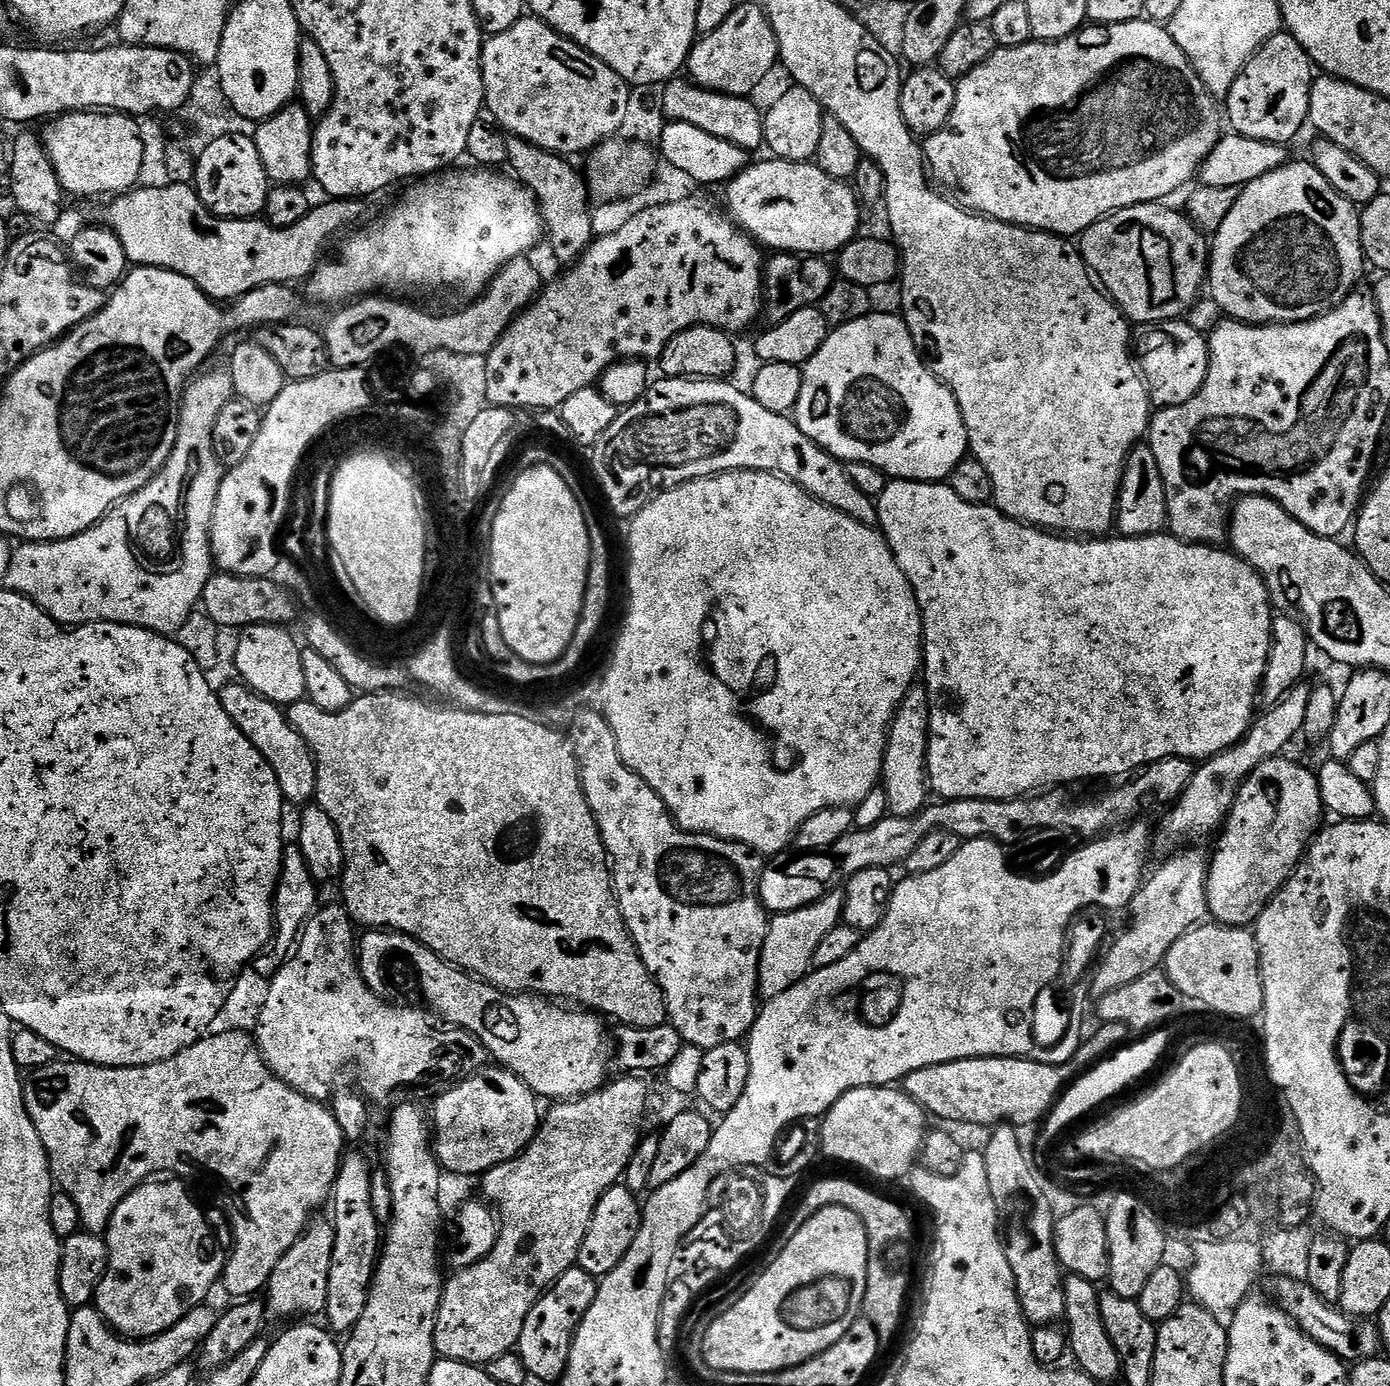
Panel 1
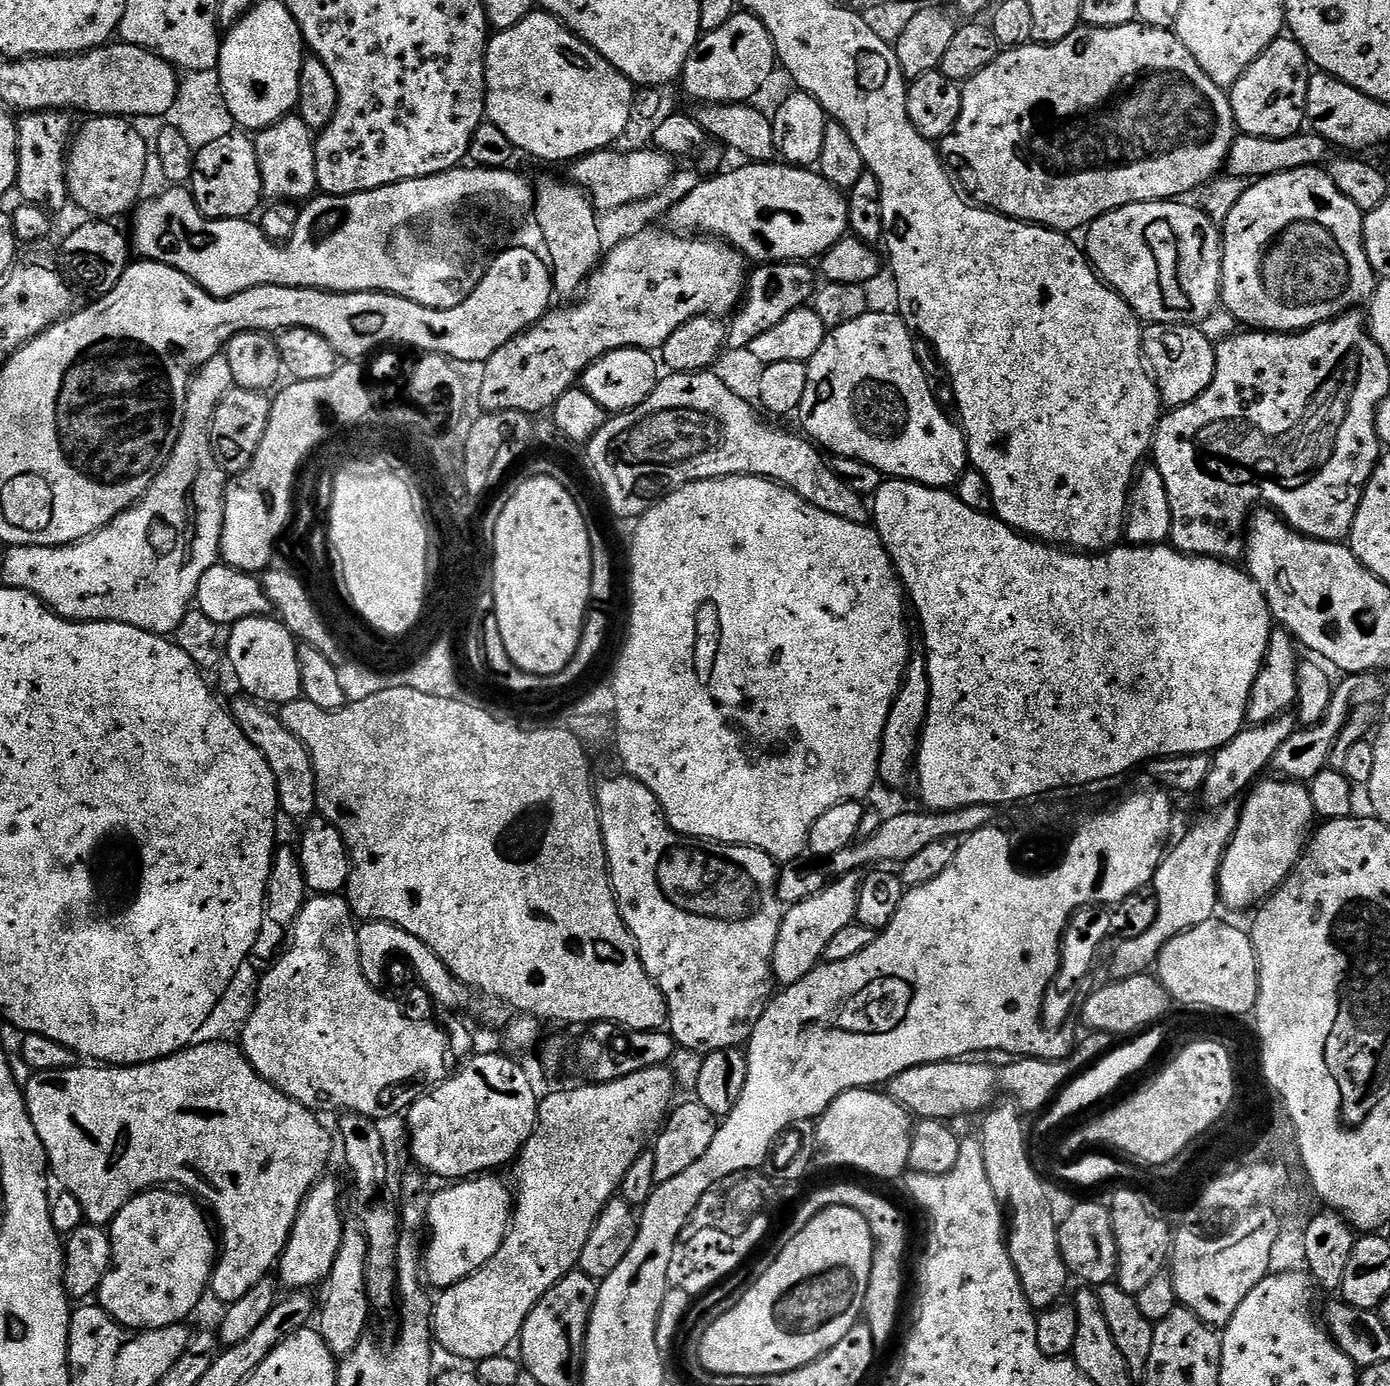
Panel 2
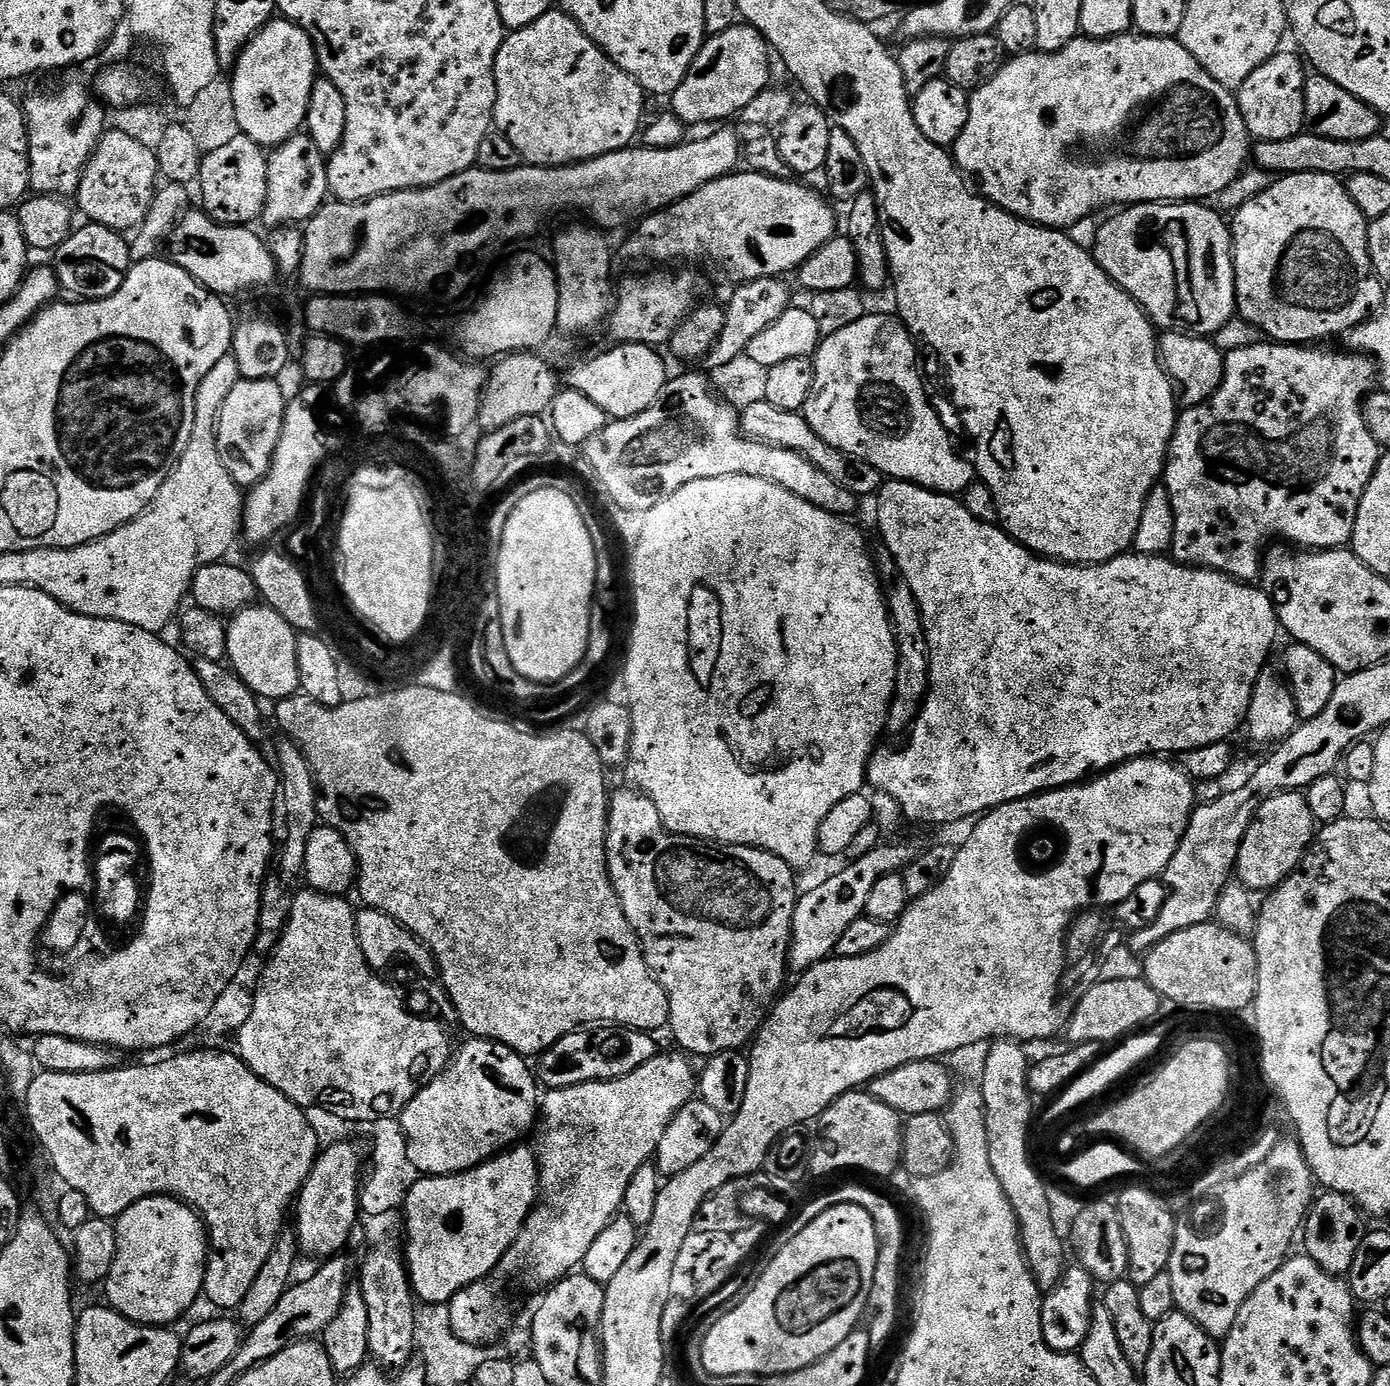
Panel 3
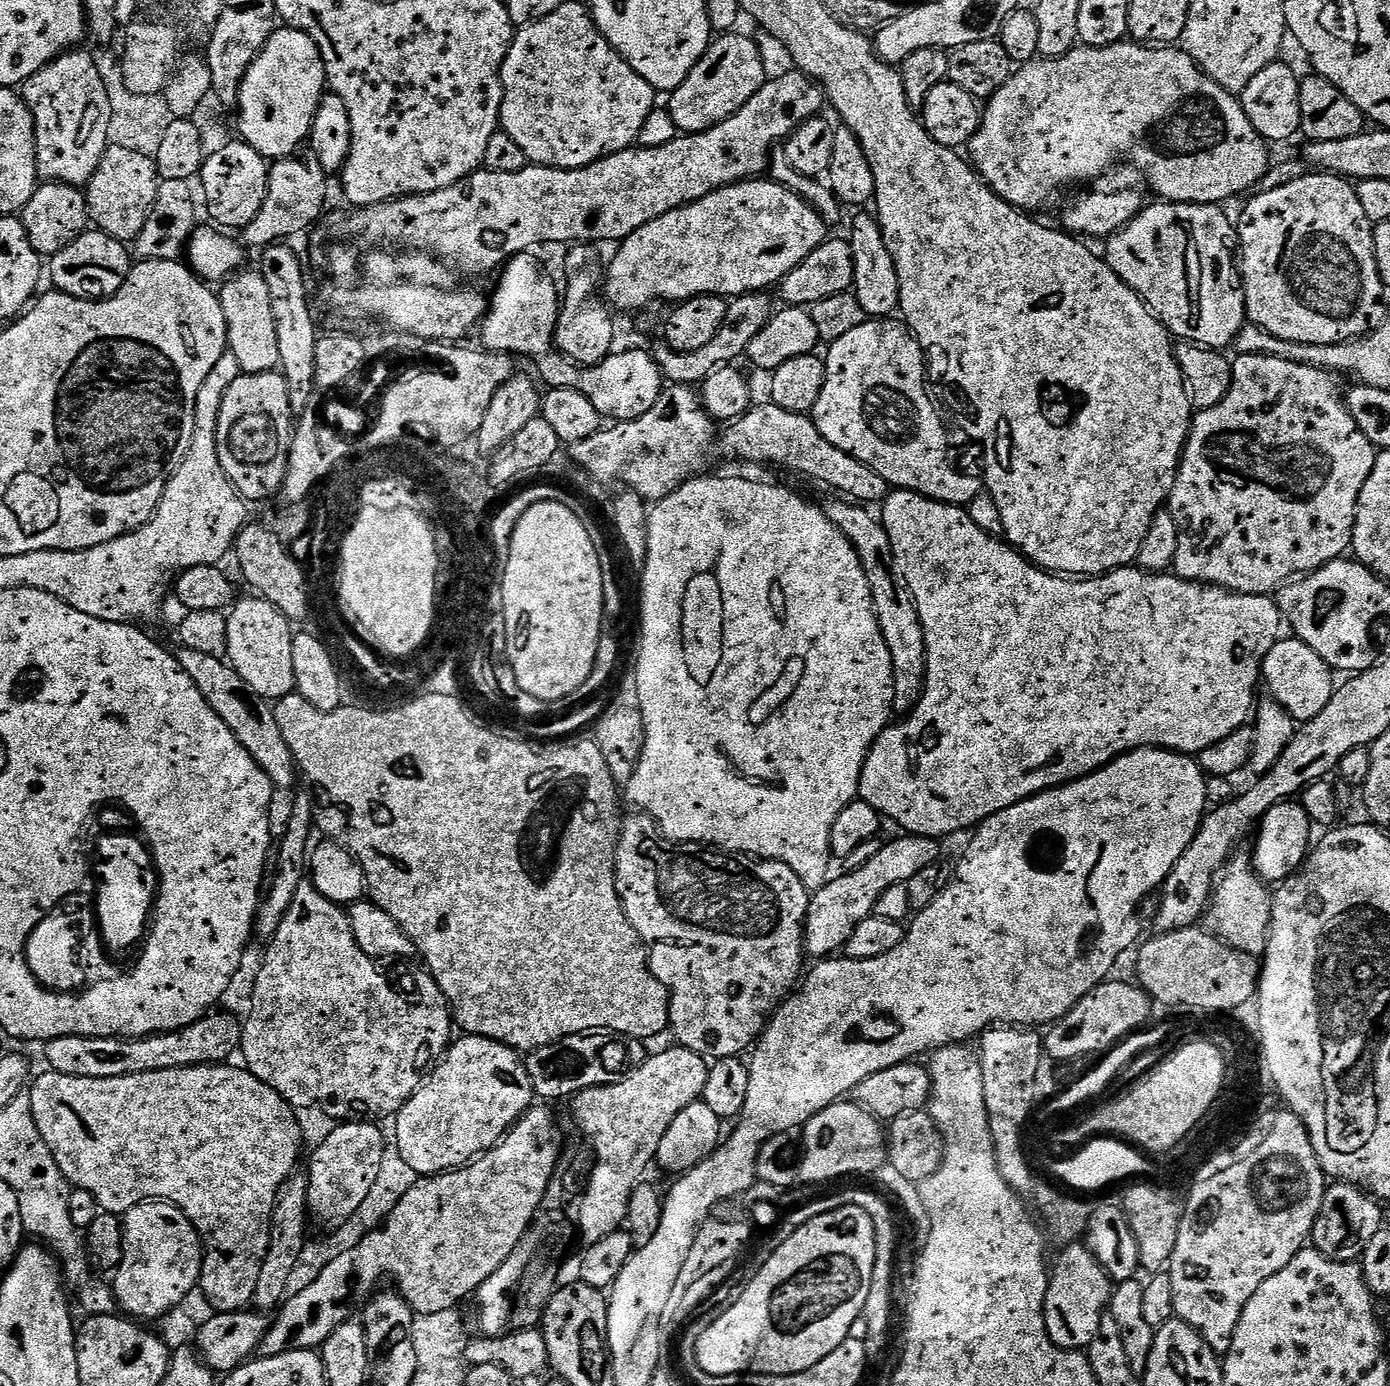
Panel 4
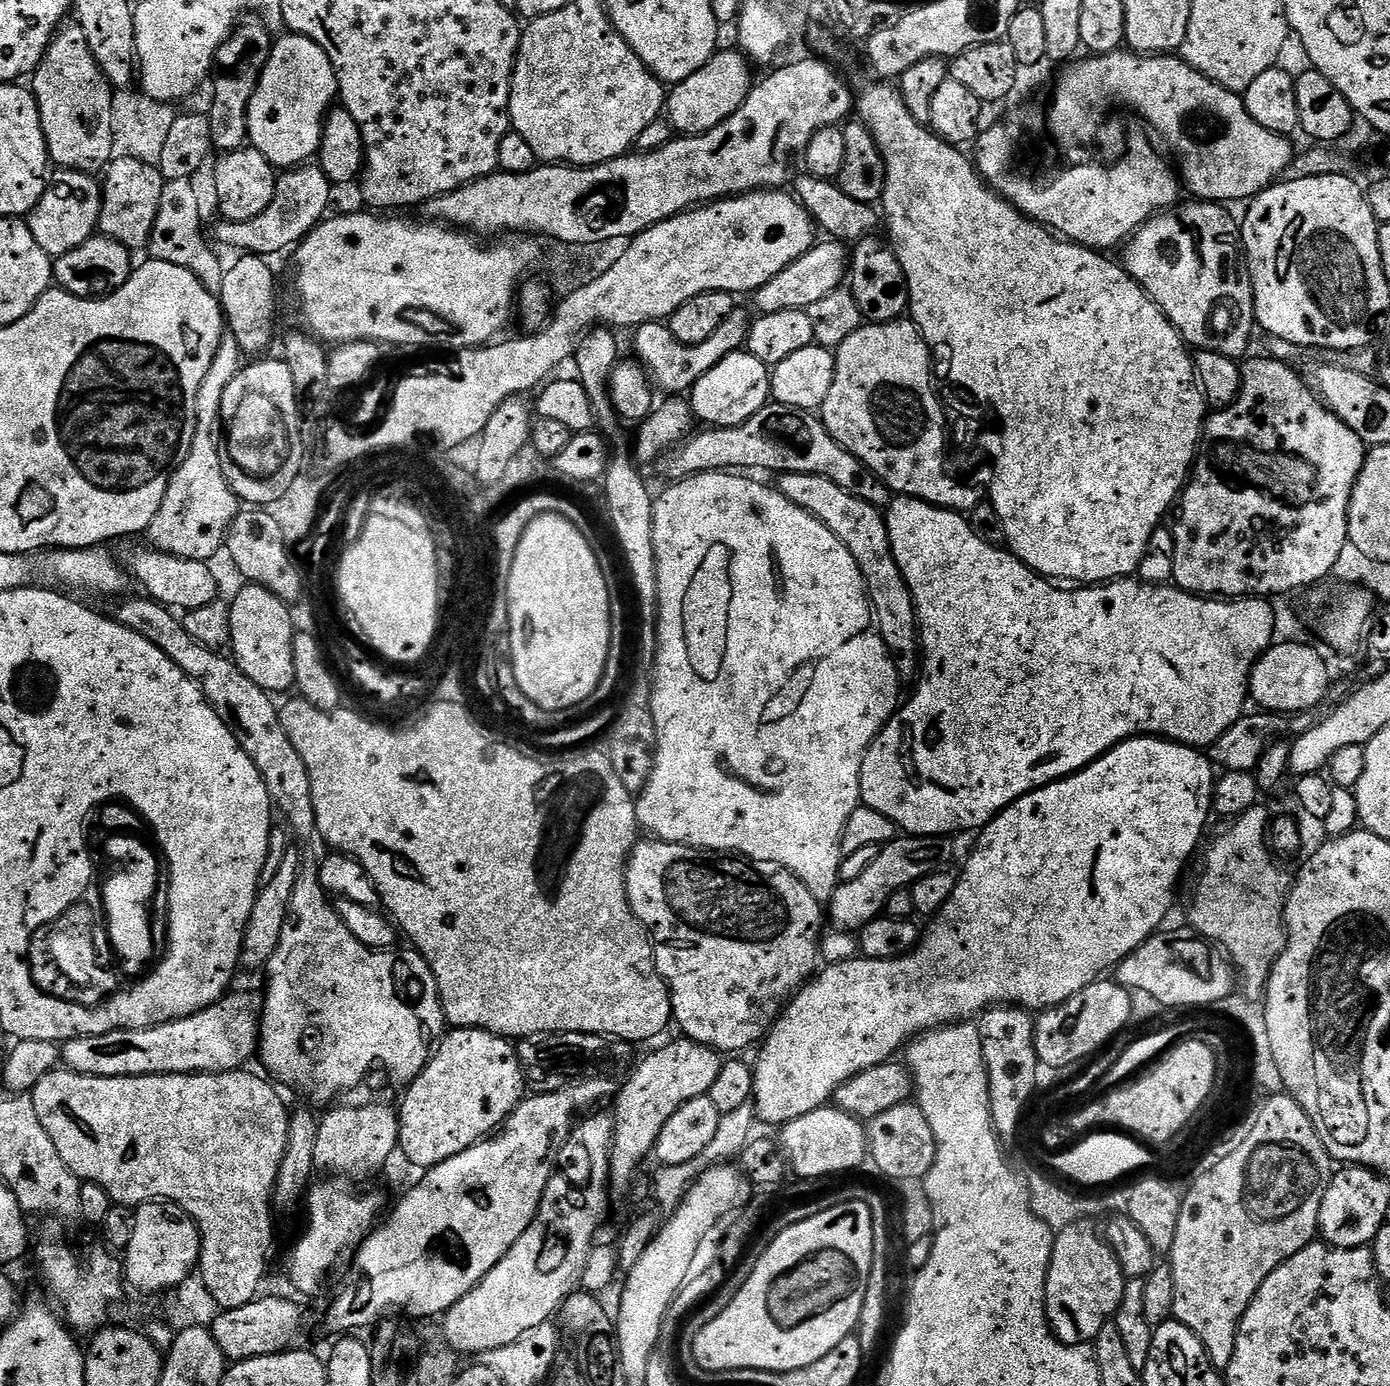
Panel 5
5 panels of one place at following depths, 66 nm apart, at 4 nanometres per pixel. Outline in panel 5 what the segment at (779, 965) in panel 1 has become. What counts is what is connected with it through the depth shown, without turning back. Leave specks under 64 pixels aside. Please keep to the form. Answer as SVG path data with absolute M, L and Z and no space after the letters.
M901 835L881 847L878 858L870 862L869 868L858 878L845 880L836 885L834 894L827 901L826 912L832 915L833 929L849 934L859 933L874 917L881 915L888 907L888 900L903 888L911 889L918 878L926 874L945 871L952 860L953 841L946 836Z

